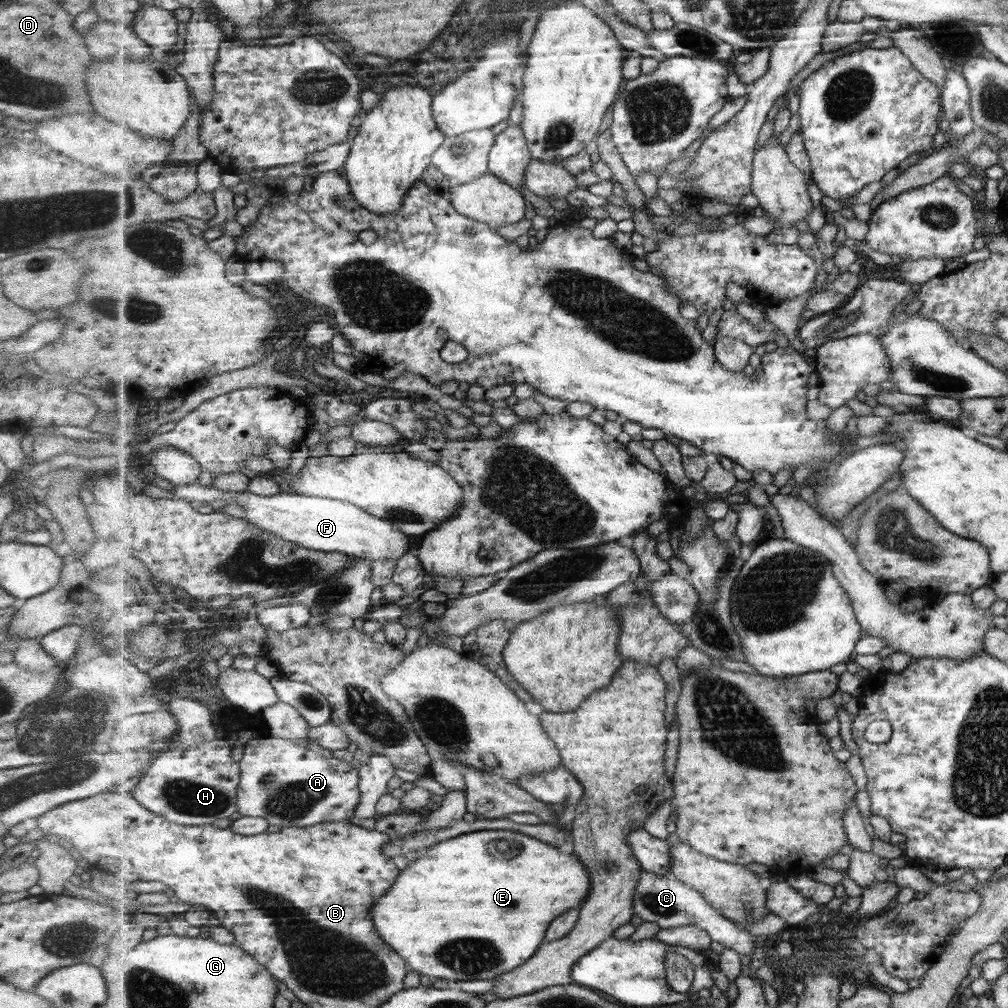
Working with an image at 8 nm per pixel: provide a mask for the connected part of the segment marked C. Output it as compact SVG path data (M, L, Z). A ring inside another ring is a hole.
M643 869L643 875L639 879L635 893L634 908L636 914L643 921L656 922L661 926L661 929L699 926L710 935L711 940L721 943L725 949L733 948L741 955L747 955L750 958L754 954L756 937L753 934L741 929L741 925L723 916L717 908L713 908L709 904L701 892L687 886L671 872L659 875Z

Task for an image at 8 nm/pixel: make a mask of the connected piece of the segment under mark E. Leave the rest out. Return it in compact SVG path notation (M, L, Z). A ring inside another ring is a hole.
M479 830L461 834L429 847L421 857L409 861L397 884L371 908L379 936L407 962L408 971L447 981L494 981L518 969L534 957L545 942L549 924L569 908L583 905L591 893L589 868L574 853L566 854L553 844L537 842L531 836L515 834L521 840L521 854L499 862L489 854L489 842L511 840L513 830Z

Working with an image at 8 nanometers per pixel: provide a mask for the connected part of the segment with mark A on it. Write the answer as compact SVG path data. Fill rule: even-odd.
M255 738L245 746L243 754L243 786L238 790L240 816L263 817L269 824L283 827L305 828L323 822L341 822L355 817L361 802L359 789L360 769L349 761L335 758L332 750L322 747L311 738L286 740L283 738Z

